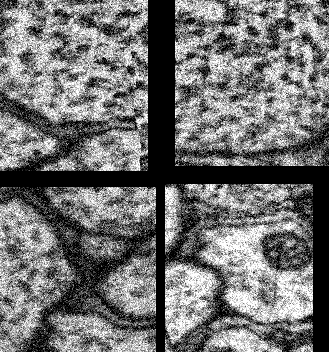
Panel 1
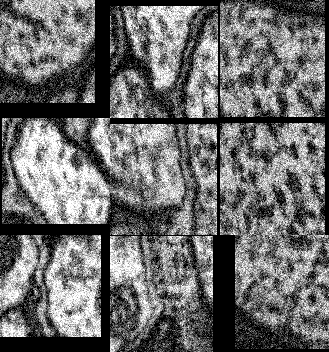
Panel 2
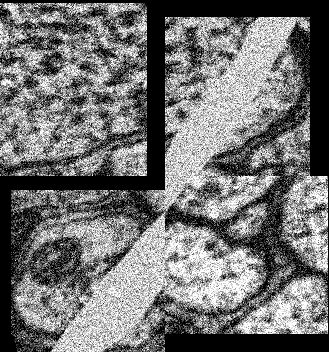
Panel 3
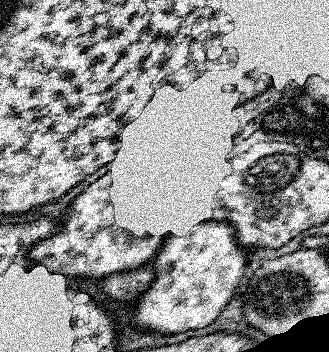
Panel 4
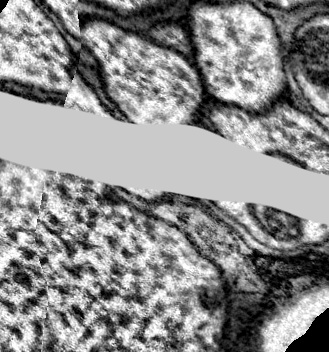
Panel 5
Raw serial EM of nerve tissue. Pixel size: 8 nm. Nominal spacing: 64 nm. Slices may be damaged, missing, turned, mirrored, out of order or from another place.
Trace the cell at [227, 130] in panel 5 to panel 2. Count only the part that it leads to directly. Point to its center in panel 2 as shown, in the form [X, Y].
[75, 274]

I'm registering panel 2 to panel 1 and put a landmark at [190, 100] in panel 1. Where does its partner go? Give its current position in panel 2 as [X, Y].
[245, 190]

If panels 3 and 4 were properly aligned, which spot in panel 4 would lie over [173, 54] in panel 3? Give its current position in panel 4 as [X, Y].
[63, 100]

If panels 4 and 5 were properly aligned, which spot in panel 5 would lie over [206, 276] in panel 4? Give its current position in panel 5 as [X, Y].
[254, 63]

